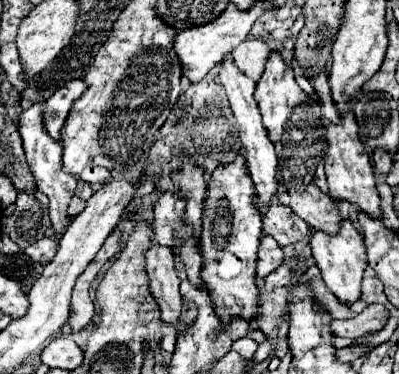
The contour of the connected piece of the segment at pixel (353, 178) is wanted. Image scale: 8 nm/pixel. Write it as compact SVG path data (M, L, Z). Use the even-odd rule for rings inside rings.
M319 72L313 80L311 80L313 88L317 90L317 94L321 96L321 114L323 114L323 126L325 126L325 136L329 140L327 144L327 156L325 156L325 172L327 172L327 182L329 182L329 196L333 200L347 200L355 206L359 206L361 212L369 214L371 218L381 218L381 198L377 194L377 186L375 186L375 176L373 176L373 168L369 162L369 156L357 136L357 124L355 124L355 116L347 114L341 116L337 114L337 106L331 98L331 90L329 90L329 82L327 82L327 74Z

